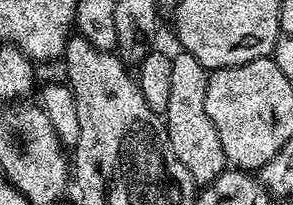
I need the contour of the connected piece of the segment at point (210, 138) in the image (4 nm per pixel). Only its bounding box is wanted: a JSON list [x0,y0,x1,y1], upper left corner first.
[165,50,228,185]

